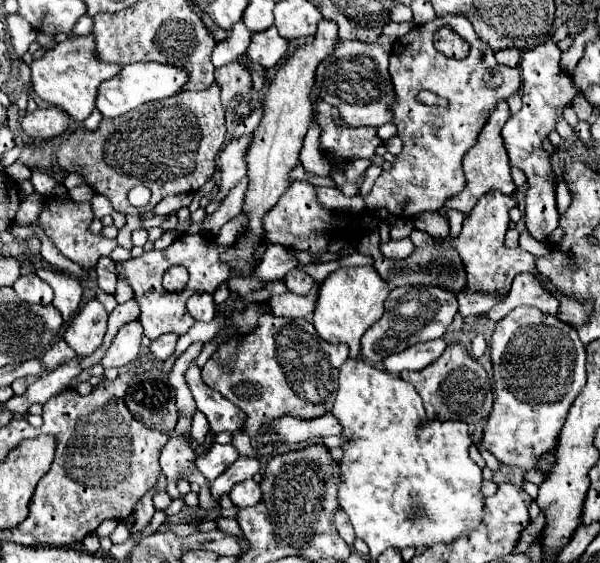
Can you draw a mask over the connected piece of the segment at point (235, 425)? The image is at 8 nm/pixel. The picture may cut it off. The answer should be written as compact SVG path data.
M191 364L187 374L185 374L187 386L193 392L193 398L197 402L197 410L201 410L207 420L211 430L217 432L235 432L243 430L245 426L245 414L241 408L237 408L233 402L223 398L217 390L209 388L203 378L201 378L201 368L197 364Z

